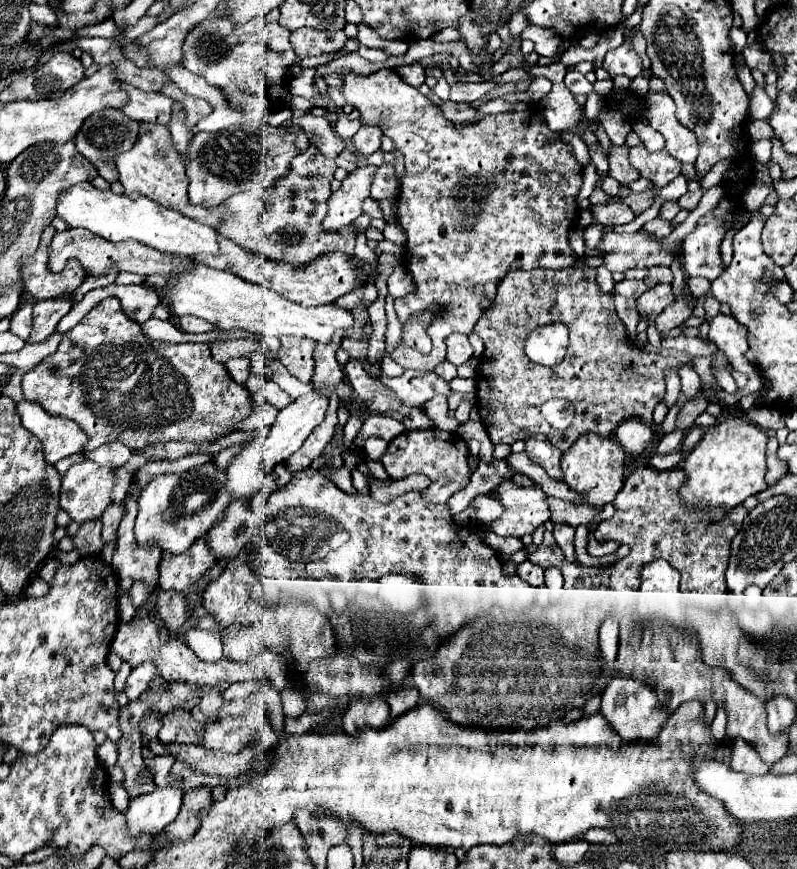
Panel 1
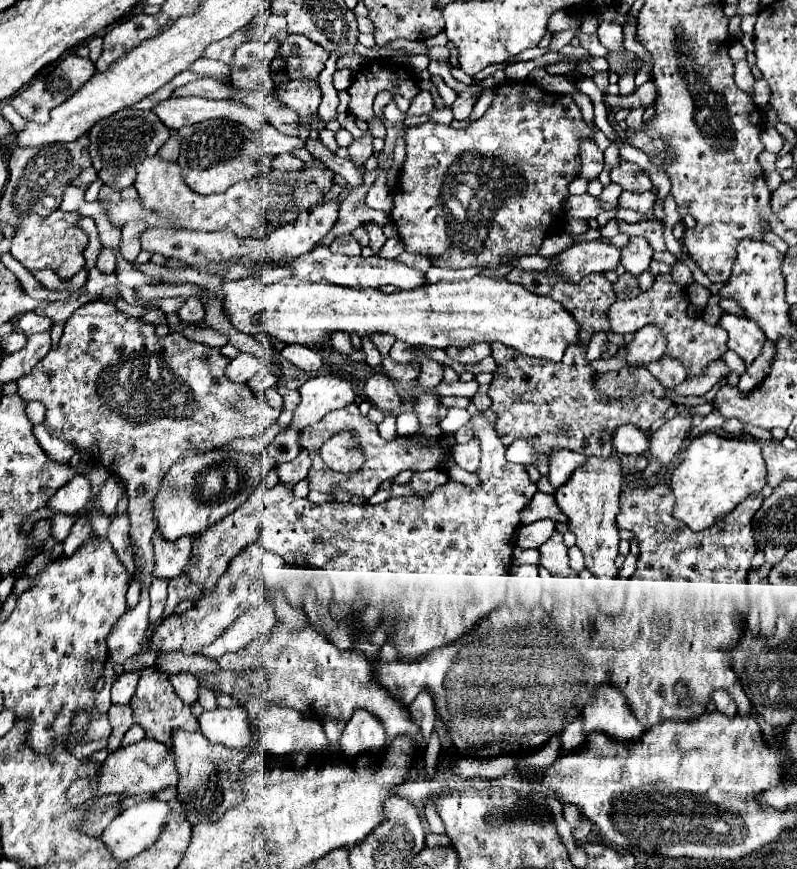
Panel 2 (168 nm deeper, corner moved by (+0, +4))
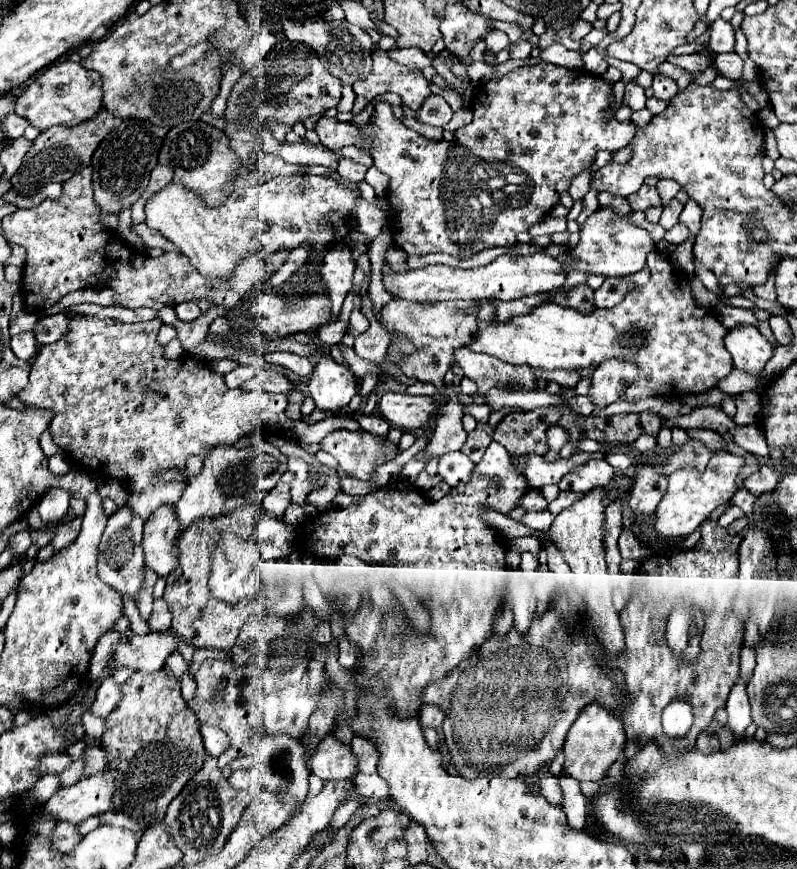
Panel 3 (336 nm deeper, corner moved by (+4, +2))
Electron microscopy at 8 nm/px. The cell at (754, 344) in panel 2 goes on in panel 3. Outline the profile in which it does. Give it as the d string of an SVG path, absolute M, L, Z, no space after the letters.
M738 325L726 335L726 349L734 359L734 367L760 377L772 357L772 343L754 325Z

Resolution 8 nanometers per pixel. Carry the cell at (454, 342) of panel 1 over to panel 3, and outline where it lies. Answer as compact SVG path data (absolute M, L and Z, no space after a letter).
M456 351L456 361L464 369L466 377L478 385L478 395L470 399L474 405L484 405L484 397L490 389L518 389L518 391L534 391L538 377L534 369L528 365L510 365L492 355L474 353L474 351Z

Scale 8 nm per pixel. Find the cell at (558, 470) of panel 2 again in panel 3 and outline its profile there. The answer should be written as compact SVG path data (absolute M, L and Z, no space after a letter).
M590 459L586 465L578 467L574 473L568 473L562 477L558 487L562 491L578 491L588 493L596 487L608 487L608 483L614 479L616 471L612 465L608 465L606 459Z

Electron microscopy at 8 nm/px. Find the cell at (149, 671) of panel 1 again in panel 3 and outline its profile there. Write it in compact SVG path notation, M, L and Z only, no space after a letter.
M106 677L96 691L96 699L90 707L90 713L98 717L108 717L110 711L116 707L116 703L120 703L120 685L114 683L112 677Z

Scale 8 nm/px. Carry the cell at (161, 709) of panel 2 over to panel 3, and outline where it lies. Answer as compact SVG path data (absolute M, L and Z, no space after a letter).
M160 669L156 673L132 673L126 683L122 683L122 701L116 705L116 709L106 717L106 729L100 739L100 747L108 753L108 769L116 771L114 783L114 807L116 811L128 813L136 819L136 823L142 823L144 827L150 827L164 819L168 805L172 799L188 785L188 781L202 769L204 761L208 759L208 753L202 743L200 735L200 723L194 715L194 711L186 705L180 693L180 683L168 669Z

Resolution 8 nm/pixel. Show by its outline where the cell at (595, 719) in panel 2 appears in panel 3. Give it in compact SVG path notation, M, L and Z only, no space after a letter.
M588 705L576 719L576 723L570 727L566 741L564 741L564 767L562 771L578 781L600 781L608 767L624 753L624 745L626 745L626 733L624 733L624 725L622 721L606 711L600 705Z

